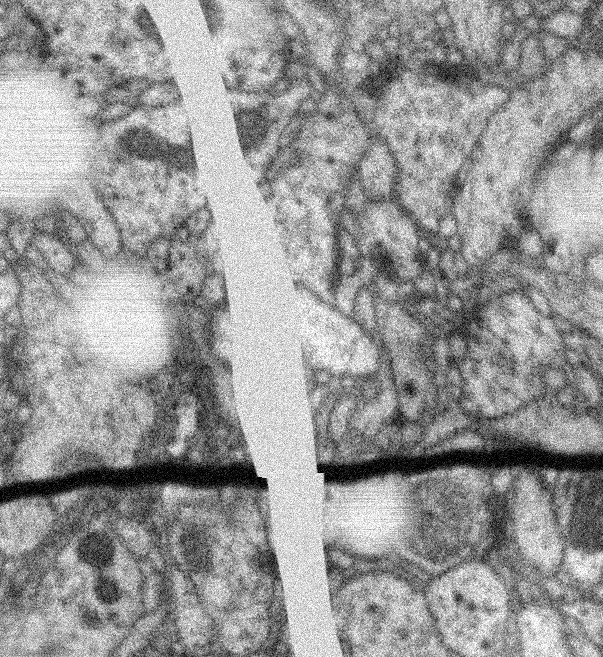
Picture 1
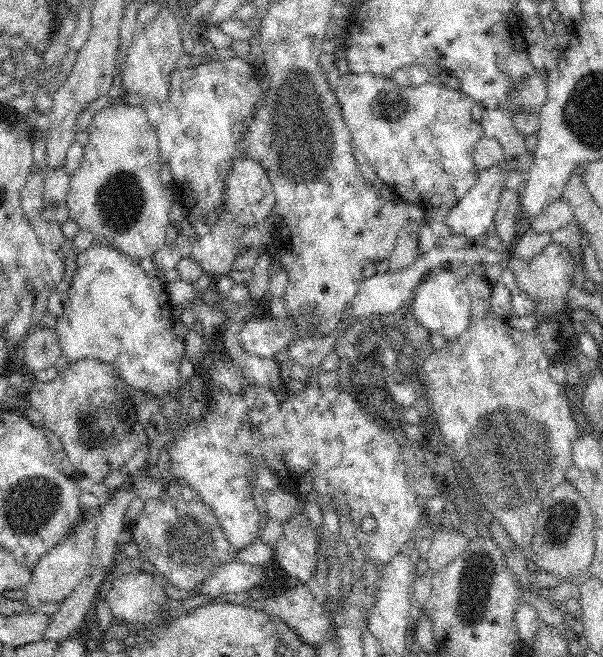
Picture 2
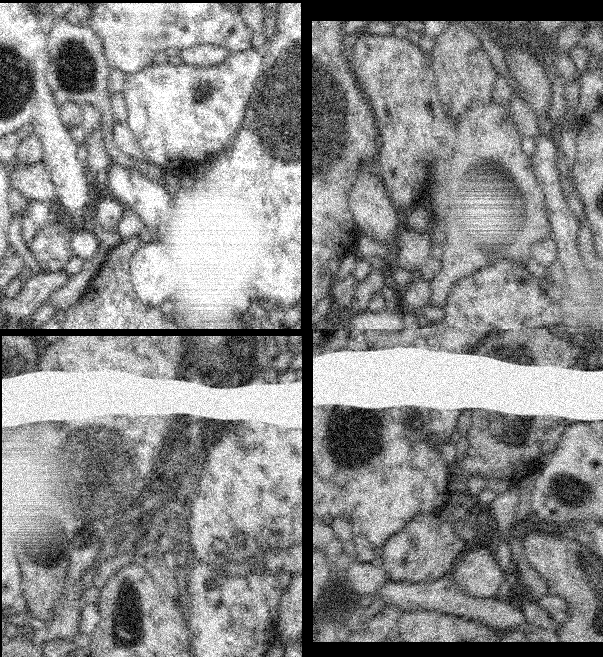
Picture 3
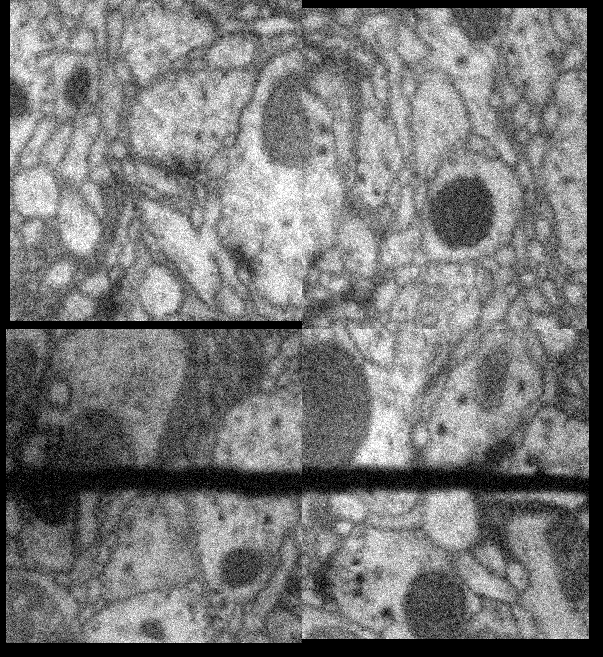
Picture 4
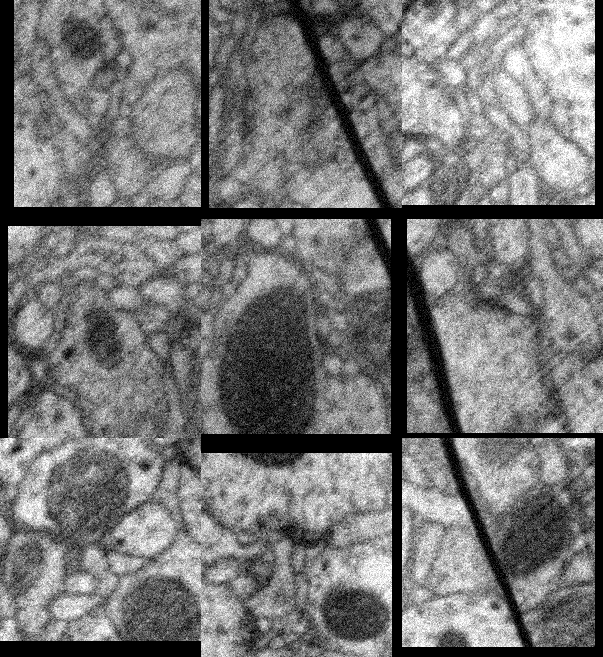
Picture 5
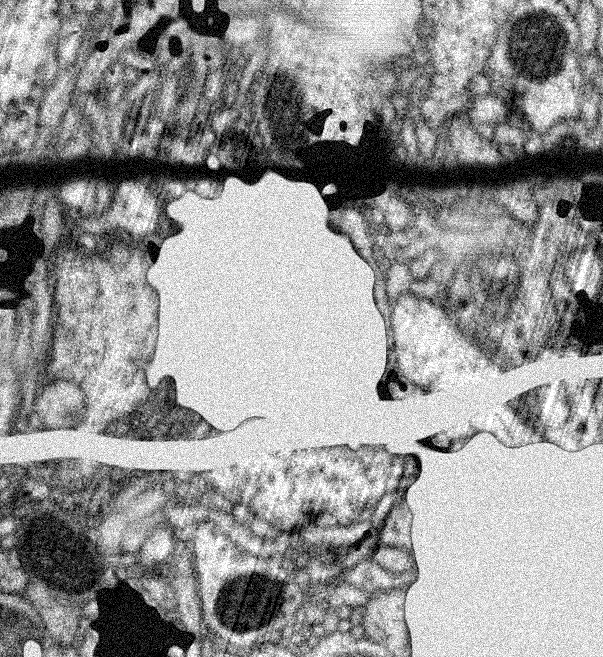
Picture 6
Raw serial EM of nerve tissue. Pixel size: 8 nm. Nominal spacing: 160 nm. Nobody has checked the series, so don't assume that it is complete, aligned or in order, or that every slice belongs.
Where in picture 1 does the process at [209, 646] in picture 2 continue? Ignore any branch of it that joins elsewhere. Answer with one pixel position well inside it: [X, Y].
[393, 635]

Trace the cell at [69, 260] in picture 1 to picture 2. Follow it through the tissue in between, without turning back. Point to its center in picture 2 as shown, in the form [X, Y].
[556, 215]

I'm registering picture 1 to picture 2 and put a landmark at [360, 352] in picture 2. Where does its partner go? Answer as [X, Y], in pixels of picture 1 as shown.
[210, 386]

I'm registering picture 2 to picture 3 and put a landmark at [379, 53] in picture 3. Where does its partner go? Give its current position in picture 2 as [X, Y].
[234, 71]

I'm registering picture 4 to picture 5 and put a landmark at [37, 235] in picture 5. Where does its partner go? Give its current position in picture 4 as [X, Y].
[560, 250]

